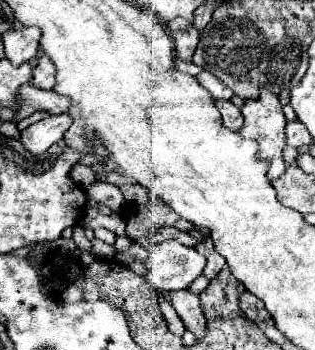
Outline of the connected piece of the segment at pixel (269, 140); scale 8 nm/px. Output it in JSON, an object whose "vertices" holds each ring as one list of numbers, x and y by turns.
{"vertices":[[261,88,259,98,245,102,241,112,245,116,245,124,239,130,241,136,253,138,259,142,259,158,271,160,269,180,279,178,287,170,283,160,287,122,285,122,279,98,267,88]]}

